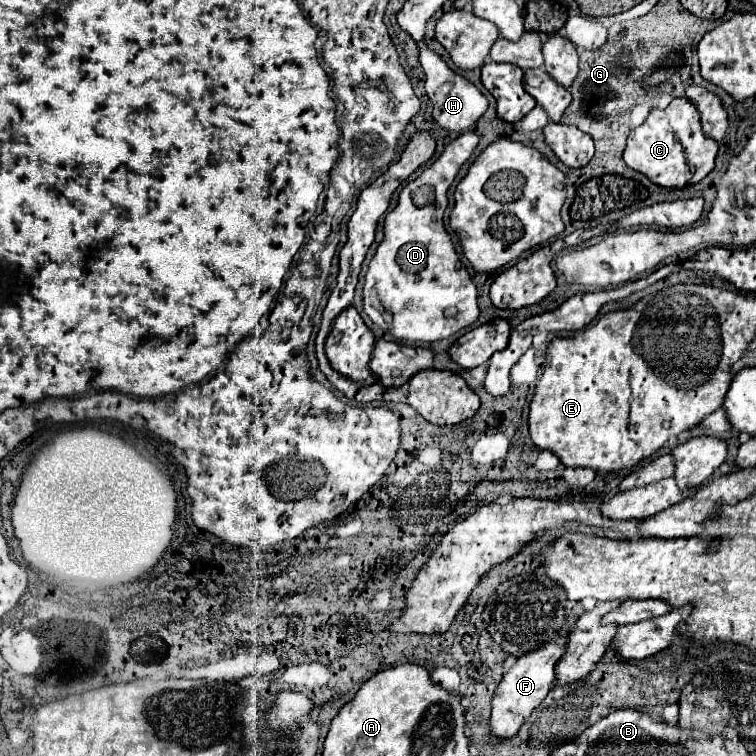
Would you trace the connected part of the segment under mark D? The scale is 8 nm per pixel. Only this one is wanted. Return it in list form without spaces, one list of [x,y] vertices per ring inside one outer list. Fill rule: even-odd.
[[[471,131],[453,139],[433,165],[425,167],[415,181],[403,187],[397,207],[385,217],[385,239],[365,273],[363,309],[375,325],[389,331],[395,339],[433,343],[473,325],[479,317],[477,289],[467,269],[459,263],[453,241],[443,227],[447,191],[477,143],[479,137]],[[421,189],[429,189],[429,203],[417,207],[413,193]]]

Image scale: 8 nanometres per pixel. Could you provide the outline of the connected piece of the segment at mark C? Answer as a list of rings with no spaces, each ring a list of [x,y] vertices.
[[[685,97],[673,99],[667,109],[651,109],[643,125],[635,127],[627,137],[623,161],[649,181],[667,189],[683,189],[699,183],[715,167],[717,143],[703,135],[697,109]]]

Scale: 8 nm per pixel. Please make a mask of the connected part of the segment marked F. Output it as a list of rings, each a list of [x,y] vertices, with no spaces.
[[[551,641],[545,647],[519,657],[517,663],[511,667],[511,671],[503,675],[503,679],[493,695],[493,701],[491,701],[491,721],[489,721],[491,737],[513,739],[519,733],[525,719],[535,711],[535,707],[547,697],[549,689],[553,687],[555,663],[561,659],[563,653],[565,653],[565,647]]]

